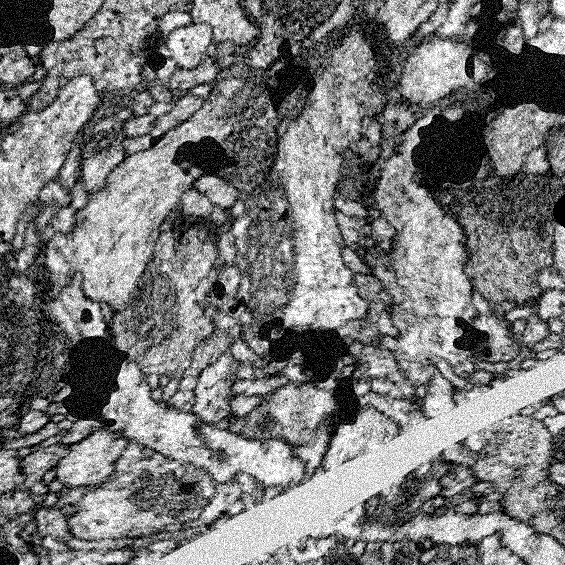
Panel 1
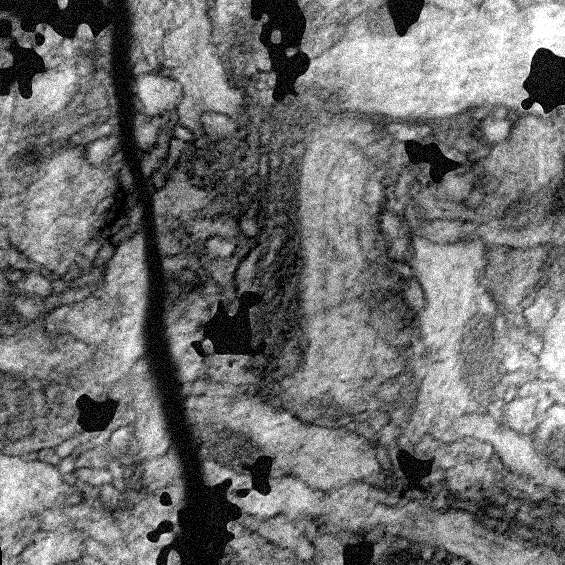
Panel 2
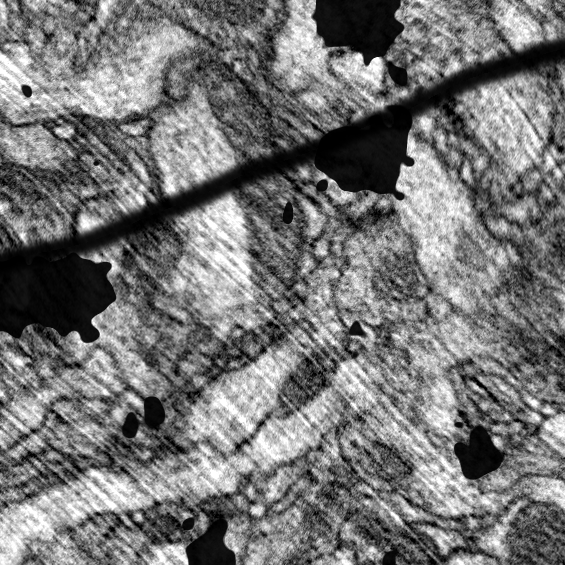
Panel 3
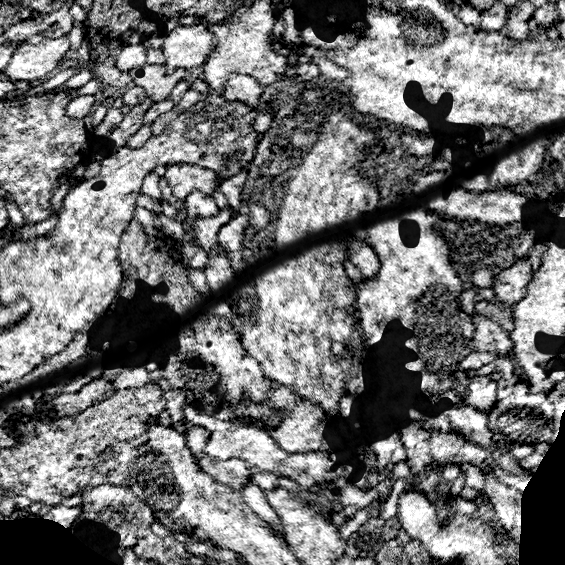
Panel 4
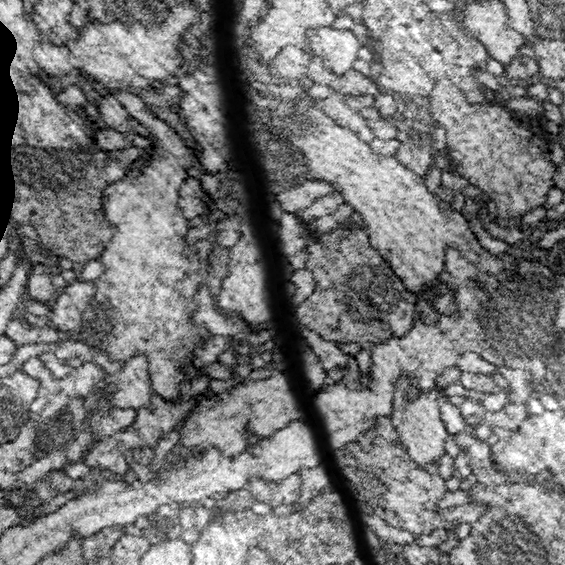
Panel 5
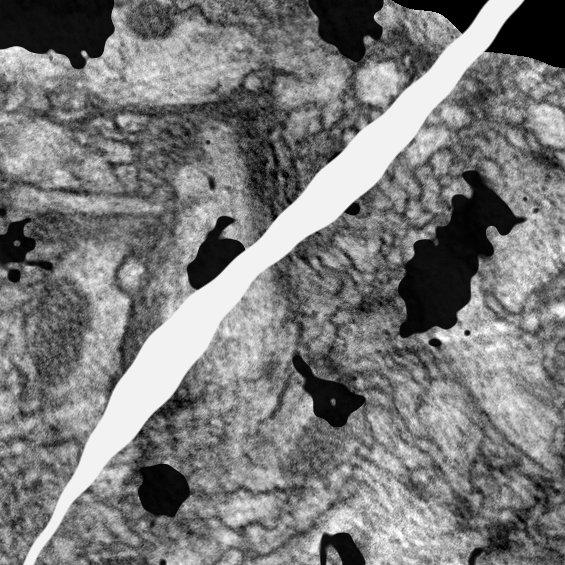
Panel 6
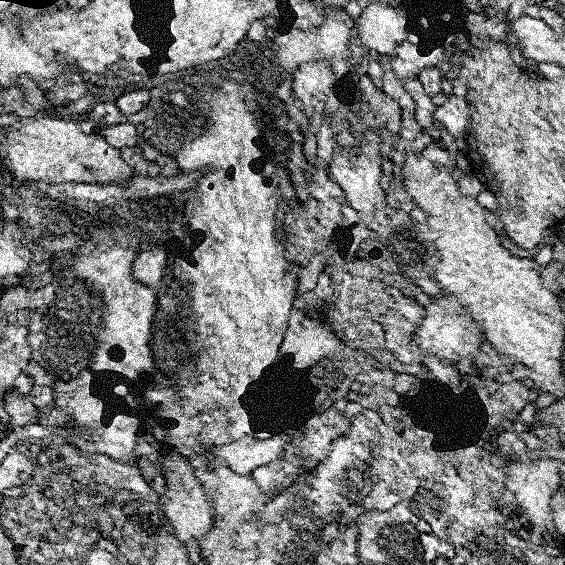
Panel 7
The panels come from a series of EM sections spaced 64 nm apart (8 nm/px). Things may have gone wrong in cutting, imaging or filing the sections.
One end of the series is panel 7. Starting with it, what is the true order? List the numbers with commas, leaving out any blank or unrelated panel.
7, 6, 4, 2, 3, 5, 1

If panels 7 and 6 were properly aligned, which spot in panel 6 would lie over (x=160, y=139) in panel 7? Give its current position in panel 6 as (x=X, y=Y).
(x=157, y=162)

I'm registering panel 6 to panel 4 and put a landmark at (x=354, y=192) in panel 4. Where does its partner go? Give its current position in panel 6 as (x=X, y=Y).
(x=187, y=171)

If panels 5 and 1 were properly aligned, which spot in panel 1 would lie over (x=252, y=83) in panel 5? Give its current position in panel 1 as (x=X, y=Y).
(x=255, y=80)

